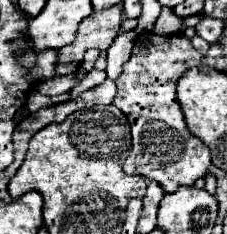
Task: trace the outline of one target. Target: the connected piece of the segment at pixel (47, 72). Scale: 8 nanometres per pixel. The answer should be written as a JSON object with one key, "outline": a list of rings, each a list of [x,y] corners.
{"outline":[[[45,51],[45,55],[37,55],[37,65],[33,67],[33,75],[37,75],[37,81],[45,81],[53,77],[57,65],[57,51]]]}

